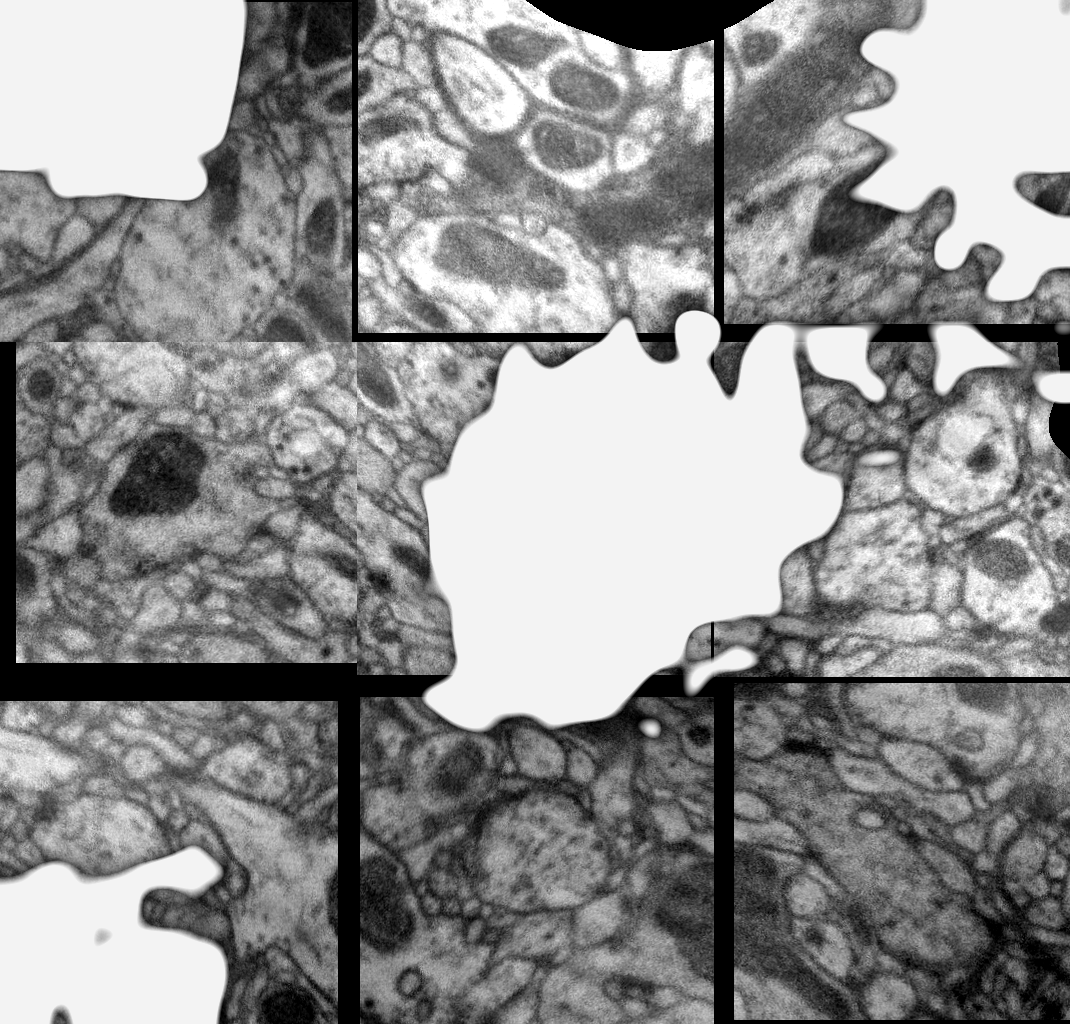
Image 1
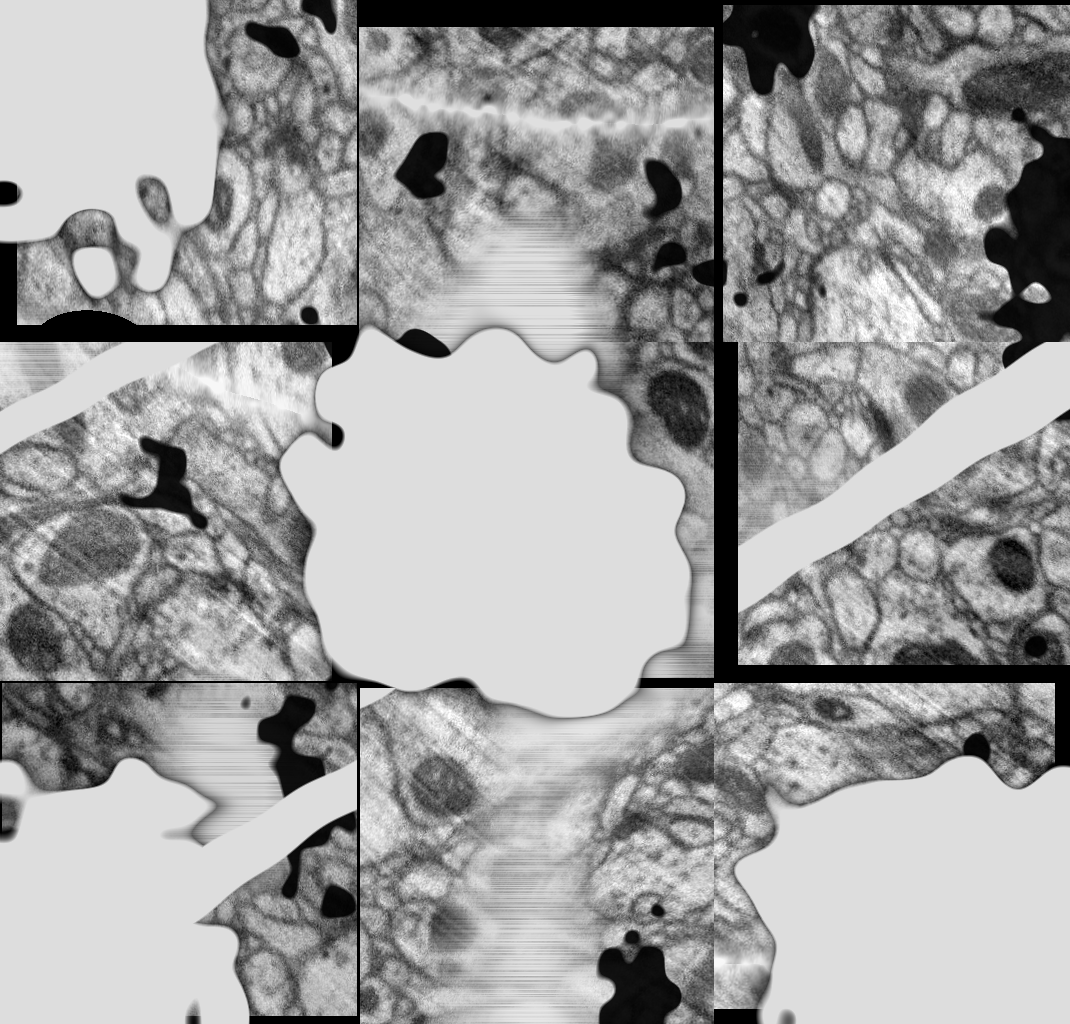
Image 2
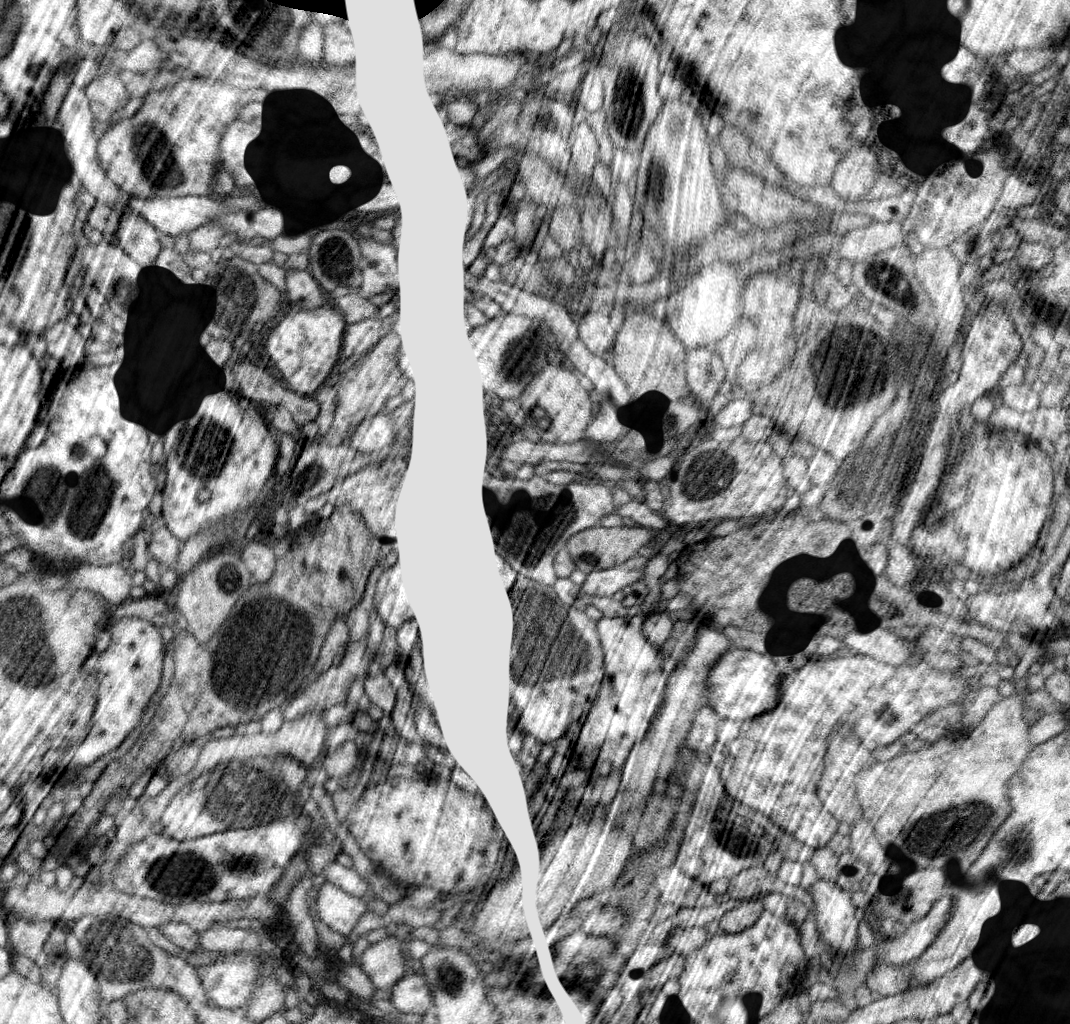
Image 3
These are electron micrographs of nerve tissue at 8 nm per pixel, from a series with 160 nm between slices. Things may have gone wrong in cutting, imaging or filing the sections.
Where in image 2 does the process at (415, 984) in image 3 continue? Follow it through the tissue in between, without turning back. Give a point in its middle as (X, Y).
(237, 115)

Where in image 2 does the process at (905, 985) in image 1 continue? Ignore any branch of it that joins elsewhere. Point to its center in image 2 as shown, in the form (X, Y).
(852, 137)

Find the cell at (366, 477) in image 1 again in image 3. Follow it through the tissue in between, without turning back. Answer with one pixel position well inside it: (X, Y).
(646, 359)

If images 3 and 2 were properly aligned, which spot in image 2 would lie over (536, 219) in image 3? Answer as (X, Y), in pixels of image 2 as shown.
(799, 744)

